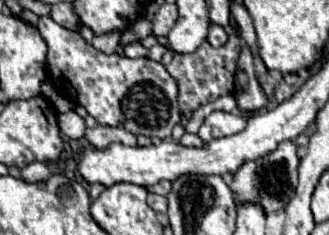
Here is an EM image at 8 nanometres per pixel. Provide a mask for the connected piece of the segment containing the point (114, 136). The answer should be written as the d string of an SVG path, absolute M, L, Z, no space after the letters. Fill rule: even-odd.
M99 125L95 129L87 129L85 139L95 149L105 149L111 143L123 143L123 145L131 145L131 147L137 145L137 137L121 127L101 127Z

